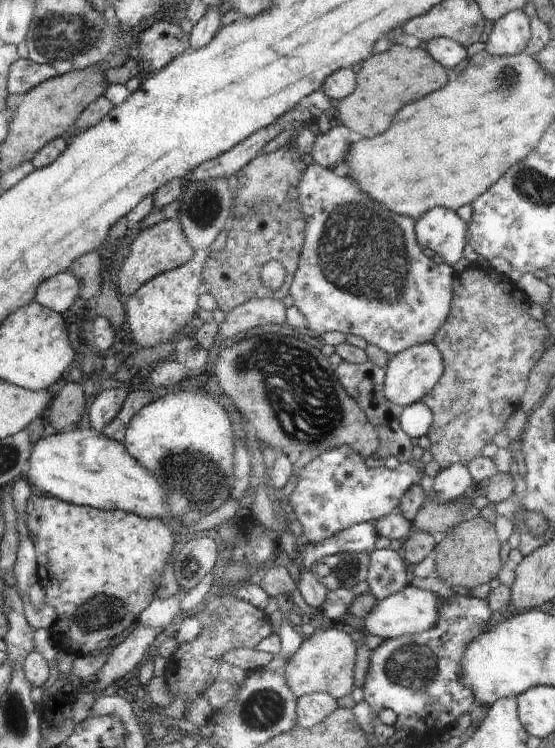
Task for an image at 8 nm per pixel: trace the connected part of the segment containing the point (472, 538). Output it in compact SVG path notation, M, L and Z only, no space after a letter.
M480 516L466 522L462 520L456 527L438 537L434 548L436 552L434 575L451 588L462 586L473 589L478 585L490 583L501 569L500 547L494 524Z

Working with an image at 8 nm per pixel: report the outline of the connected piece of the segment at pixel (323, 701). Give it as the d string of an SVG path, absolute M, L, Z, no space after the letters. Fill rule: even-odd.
M327 693L303 695L297 699L297 725L310 729L338 709L337 701Z

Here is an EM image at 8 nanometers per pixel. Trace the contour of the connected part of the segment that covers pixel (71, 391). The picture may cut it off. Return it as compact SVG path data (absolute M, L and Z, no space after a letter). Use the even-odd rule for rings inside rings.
M65 380L54 393L52 406L50 406L50 418L48 422L56 429L56 432L64 432L66 428L80 422L84 414L84 396L82 385L71 384Z

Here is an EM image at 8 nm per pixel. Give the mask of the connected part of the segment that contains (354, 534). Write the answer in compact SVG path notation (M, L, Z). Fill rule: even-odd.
M377 522L359 523L343 532L334 534L326 541L309 544L302 550L302 568L310 570L320 558L339 553L365 553L370 555L379 538Z

